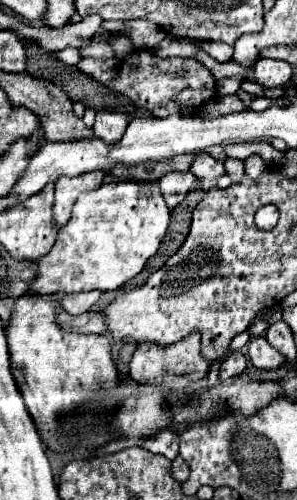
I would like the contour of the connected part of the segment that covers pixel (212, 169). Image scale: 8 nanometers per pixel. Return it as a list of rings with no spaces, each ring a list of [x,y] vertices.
[[[201,153],[195,157],[195,161],[191,165],[191,173],[197,179],[217,179],[217,177],[225,175],[225,167],[223,167],[223,161],[217,161],[217,159]]]

